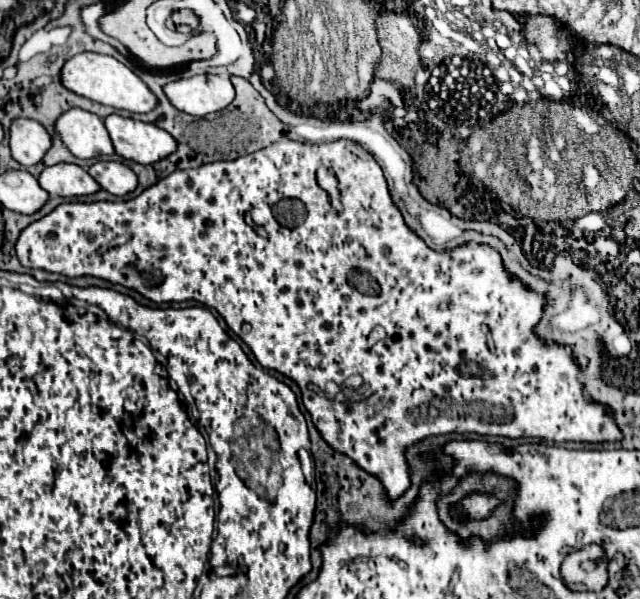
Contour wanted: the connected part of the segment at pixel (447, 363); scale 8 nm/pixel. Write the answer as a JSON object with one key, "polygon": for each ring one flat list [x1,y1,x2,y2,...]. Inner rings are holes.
{"polygon":[[282,139,276,141,256,153,238,157,234,161,218,161,218,163,206,163,196,169,186,169,186,171,174,171,166,179,158,181,150,189,146,189,142,195,130,201,98,201,98,203,64,203,56,207,50,215,46,215,40,221,34,221,28,225,16,243,16,253,18,259,24,267,38,267,50,273,60,273,66,277,82,277,82,275,92,275,116,285,122,285,126,289,138,291,142,297,154,301,154,303,180,303,180,301,198,301,204,307,216,309,226,325,250,347,254,357,264,369,274,369,292,381,298,383,302,389,302,403,312,415,314,427,320,431,322,439,338,453,348,455,362,471,368,475,376,477,386,493,388,501,400,499,406,489,412,485,410,479,410,467,406,463,406,449,410,445,416,445,424,441,426,437,432,435,448,435,448,433,478,433,478,435,500,435,500,437,540,437,548,441,576,441,576,443,604,443,604,441,620,441,624,439,622,431,618,429,614,421,614,411,604,405,592,401,584,393,584,381,580,367,574,359,574,353,568,345,558,345,558,343,546,343,534,333,534,327,542,319,546,299,542,293,528,289,518,277,510,275,502,263,500,251,490,245,490,243,466,243,458,245,452,251,434,251,430,249,422,237,418,237,404,221,400,209,390,197,388,183,382,175,380,165,376,159,364,151,358,143,348,141,348,139,338,139,332,143,320,143,320,145,310,145,310,143,298,143,292,139],[320,165,326,165,332,169,340,181,340,193,342,193,342,213,334,211,328,201,328,193,318,187,316,183,316,171],[284,199,298,199,302,201,304,217,296,217,294,211,290,217,280,215,278,203],[252,211,252,221,264,229,264,235,258,235,252,227,246,225,244,215],[120,235,130,235,130,239,122,245,114,245,112,241],[354,267,362,267,370,271,376,281,380,283,380,295,370,297,358,293,354,287,348,285,348,271],[374,327,384,327,386,337,382,341,376,341,372,347,368,343,368,335],[486,331,492,333,494,341,494,359,492,359,492,349,488,347,488,335],[352,375,360,375,364,379,364,385,360,389,350,389,344,385,344,381]]}

